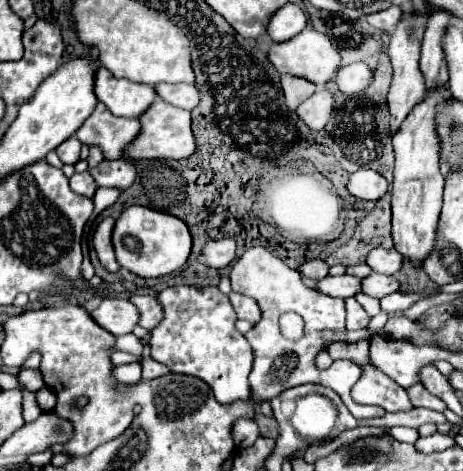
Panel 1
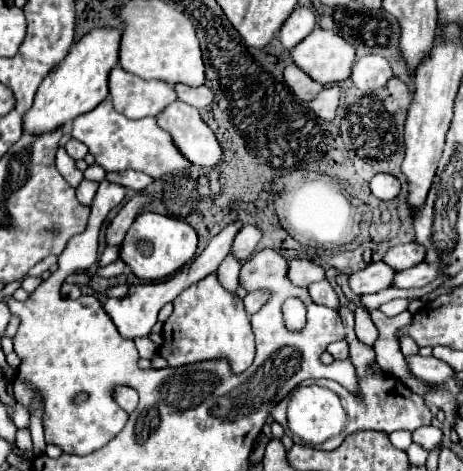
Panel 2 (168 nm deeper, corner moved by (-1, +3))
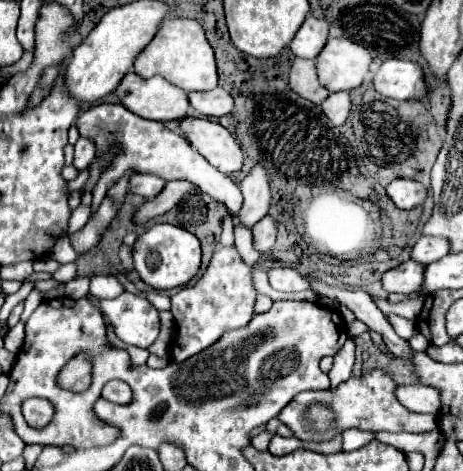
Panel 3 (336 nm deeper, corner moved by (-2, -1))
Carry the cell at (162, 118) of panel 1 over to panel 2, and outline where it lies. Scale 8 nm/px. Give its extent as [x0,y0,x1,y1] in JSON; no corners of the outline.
[157,101,223,167]

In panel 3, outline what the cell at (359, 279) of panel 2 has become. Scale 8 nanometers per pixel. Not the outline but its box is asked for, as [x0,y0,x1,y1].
[382,261,424,295]

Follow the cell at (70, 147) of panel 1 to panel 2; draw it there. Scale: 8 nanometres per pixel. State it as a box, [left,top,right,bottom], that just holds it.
[65,139,87,159]

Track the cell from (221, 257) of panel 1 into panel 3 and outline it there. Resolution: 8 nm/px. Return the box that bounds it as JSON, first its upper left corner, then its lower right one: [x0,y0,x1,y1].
[252,217,276,255]

